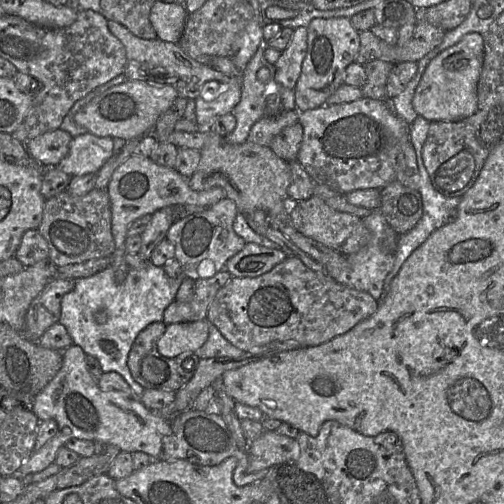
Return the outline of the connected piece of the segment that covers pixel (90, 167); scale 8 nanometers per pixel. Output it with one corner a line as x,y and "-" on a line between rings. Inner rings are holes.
87,132
72,138
69,152
57,168
70,176
97,173
113,155
113,138

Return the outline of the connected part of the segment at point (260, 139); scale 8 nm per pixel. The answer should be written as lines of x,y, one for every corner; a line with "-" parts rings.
296,109
284,110
275,116
263,116
252,126
246,141
269,146
272,139
284,128
299,122
299,112

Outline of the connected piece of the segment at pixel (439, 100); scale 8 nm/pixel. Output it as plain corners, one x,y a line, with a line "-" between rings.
469,33
435,57
427,66
412,100
414,110
429,122
460,121
478,108
477,86
484,61
482,35

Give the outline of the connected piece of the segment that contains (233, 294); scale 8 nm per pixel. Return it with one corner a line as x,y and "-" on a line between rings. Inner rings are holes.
287,257
270,271
254,278
231,277
209,305
206,320
235,347
248,351
273,341
296,341
299,348
317,346
347,333
377,310
378,303
370,294
345,286
327,273
315,272
300,259

